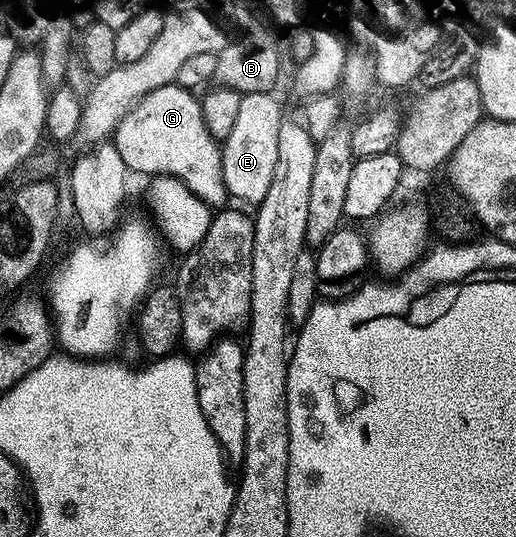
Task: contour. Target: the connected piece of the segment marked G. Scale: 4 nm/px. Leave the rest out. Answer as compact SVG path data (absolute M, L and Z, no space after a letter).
M175 84L154 88L154 92L142 96L138 104L134 104L134 108L126 112L126 116L122 116L114 131L114 143L118 154L122 156L126 170L133 175L136 173L176 178L208 208L220 208L229 201L228 190L223 183L221 147L206 132L200 111L200 98L193 91L185 90L183 86Z

